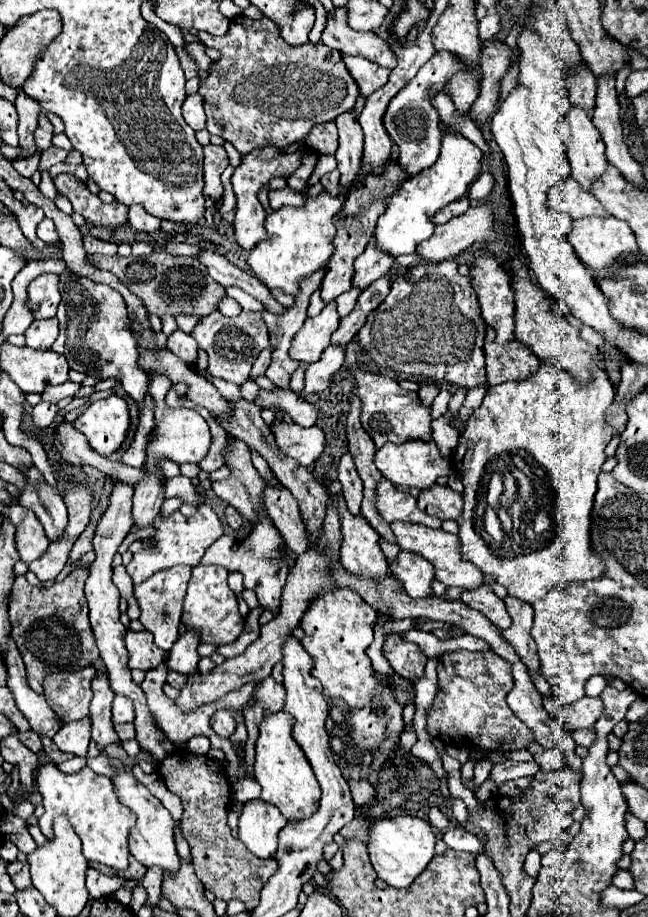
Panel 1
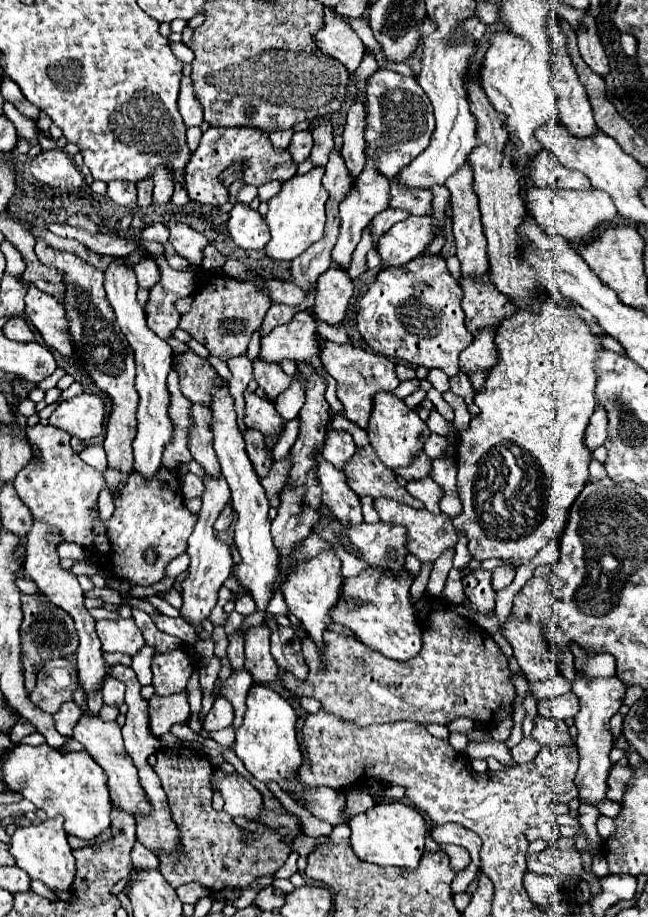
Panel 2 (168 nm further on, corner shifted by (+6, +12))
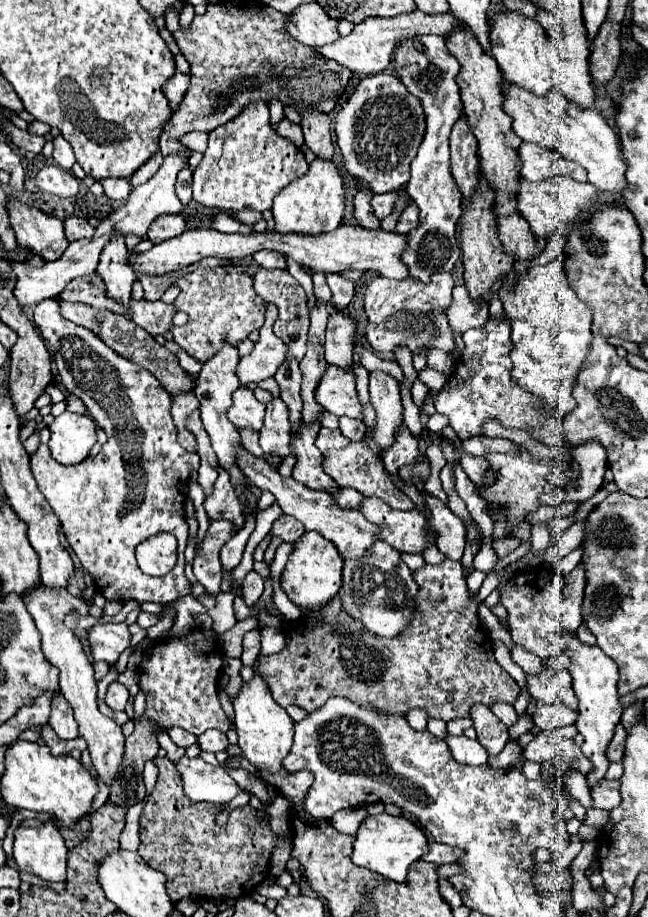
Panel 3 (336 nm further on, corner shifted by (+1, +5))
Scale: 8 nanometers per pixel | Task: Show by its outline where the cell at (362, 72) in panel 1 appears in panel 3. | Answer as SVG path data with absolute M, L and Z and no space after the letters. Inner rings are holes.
M313 2L311 6L299 6L299 10L291 14L291 22L287 24L287 30L299 42L315 48L341 38L337 26L339 20L329 16L323 6Z

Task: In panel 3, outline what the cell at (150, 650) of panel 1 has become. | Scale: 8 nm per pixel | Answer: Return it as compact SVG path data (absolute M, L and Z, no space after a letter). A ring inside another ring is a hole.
M101 624L89 630L91 656L109 664L117 662L119 654L131 646L131 632L127 624Z

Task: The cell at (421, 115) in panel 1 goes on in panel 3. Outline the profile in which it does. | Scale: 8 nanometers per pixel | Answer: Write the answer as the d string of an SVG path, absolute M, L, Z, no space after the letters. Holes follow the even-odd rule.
M375 74L359 82L335 120L335 134L349 174L369 184L373 194L401 190L425 136L425 110L395 74Z

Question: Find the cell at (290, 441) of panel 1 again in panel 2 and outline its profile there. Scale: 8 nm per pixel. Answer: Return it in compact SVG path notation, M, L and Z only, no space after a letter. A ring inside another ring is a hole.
M250 389L244 391L246 407L244 407L244 423L252 429L262 431L264 435L280 433L280 415L274 409L274 403L258 397Z

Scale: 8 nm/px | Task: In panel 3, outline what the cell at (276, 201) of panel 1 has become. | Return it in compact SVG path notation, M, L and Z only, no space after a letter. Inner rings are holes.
M253 102L239 118L209 132L209 146L203 160L193 170L193 200L201 206L223 212L269 210L273 198L285 186L305 176L309 170L303 152L287 138L279 136L269 120L265 102Z

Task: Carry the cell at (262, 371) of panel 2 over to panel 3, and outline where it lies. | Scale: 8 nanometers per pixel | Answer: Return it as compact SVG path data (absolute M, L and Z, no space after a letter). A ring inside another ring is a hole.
M277 396L267 404L265 426L259 432L261 448L265 454L277 454L281 458L287 456L289 450L289 420L287 420L287 404Z

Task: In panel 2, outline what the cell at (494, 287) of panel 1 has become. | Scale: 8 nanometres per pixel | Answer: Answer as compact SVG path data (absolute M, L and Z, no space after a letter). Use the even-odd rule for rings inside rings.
M466 163L462 171L456 171L456 175L450 175L444 183L452 193L452 223L454 223L454 239L456 239L456 257L462 263L462 275L480 277L488 271L488 255L486 255L486 237L482 231L480 221L480 209L478 209L478 197L472 189L472 167Z

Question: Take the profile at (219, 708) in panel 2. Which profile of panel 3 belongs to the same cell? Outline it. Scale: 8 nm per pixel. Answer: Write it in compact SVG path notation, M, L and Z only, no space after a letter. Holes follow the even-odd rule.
M207 730L199 736L199 746L201 750L207 750L207 752L219 752L219 750L227 750L229 740L227 740L227 734L221 730Z

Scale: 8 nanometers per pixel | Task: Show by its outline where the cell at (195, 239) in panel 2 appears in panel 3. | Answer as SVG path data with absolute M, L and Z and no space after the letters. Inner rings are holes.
M165 214L165 216L159 216L149 232L147 232L147 238L153 242L153 244L159 244L163 240L167 240L169 236L177 236L177 234L183 234L183 230L187 230L187 224L181 216L175 216L175 214Z

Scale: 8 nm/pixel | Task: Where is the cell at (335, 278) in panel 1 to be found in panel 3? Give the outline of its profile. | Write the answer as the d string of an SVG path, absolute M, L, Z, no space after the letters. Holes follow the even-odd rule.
M331 310L327 324L327 342L325 342L325 360L339 368L349 368L353 364L353 336L355 322L345 310Z

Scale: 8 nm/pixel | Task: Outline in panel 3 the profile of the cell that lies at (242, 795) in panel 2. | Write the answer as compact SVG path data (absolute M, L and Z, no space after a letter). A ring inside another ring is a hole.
M183 756L179 762L179 772L183 774L183 786L187 798L195 802L213 802L213 804L227 804L243 788L225 772L223 764L211 766L205 760Z

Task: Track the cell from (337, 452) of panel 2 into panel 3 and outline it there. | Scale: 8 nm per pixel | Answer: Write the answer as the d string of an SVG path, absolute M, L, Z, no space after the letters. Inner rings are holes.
M321 428L315 444L317 444L317 448L319 448L321 452L329 452L329 450L333 450L333 448L345 448L345 446L349 444L349 440L341 434L339 428L335 428L335 430L331 430L331 428Z

